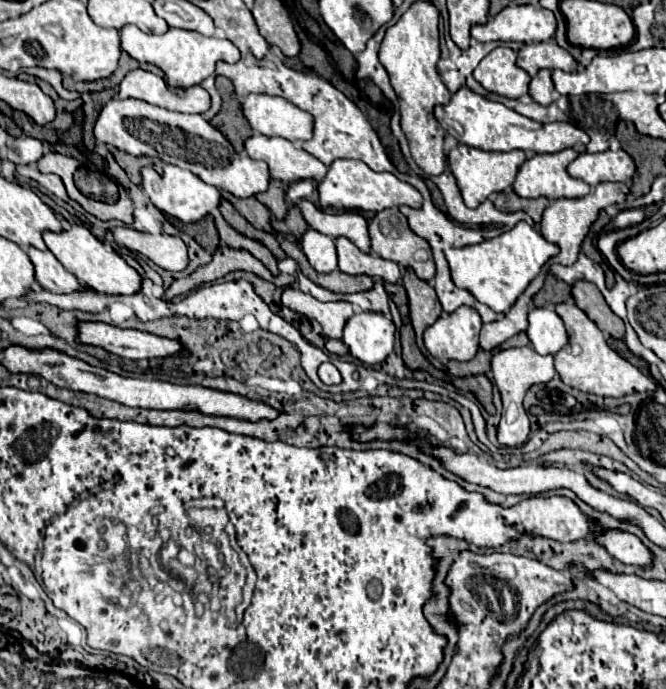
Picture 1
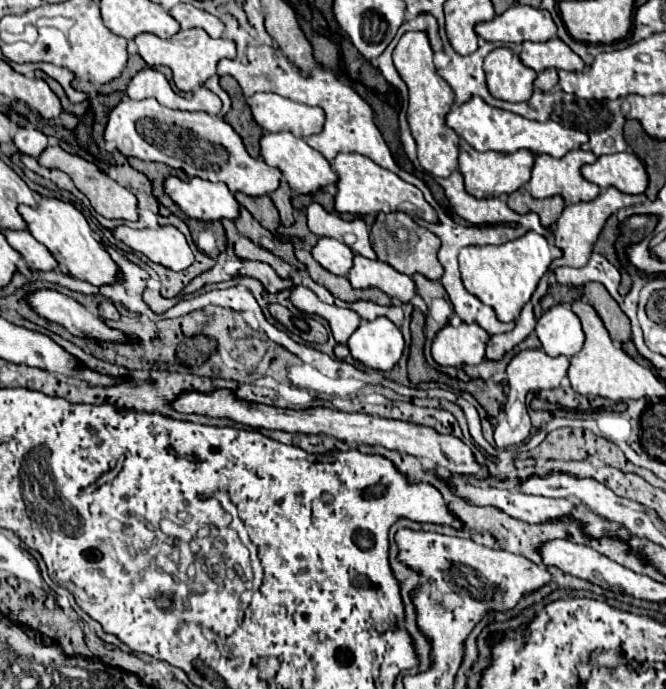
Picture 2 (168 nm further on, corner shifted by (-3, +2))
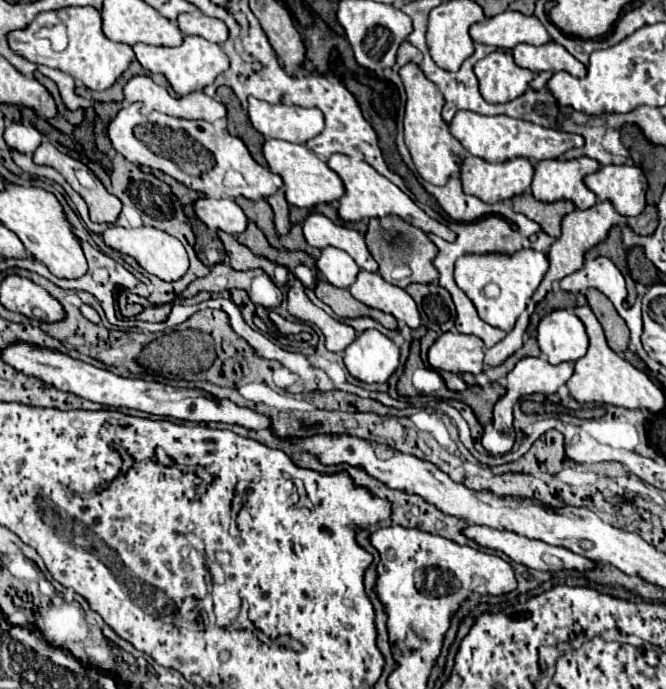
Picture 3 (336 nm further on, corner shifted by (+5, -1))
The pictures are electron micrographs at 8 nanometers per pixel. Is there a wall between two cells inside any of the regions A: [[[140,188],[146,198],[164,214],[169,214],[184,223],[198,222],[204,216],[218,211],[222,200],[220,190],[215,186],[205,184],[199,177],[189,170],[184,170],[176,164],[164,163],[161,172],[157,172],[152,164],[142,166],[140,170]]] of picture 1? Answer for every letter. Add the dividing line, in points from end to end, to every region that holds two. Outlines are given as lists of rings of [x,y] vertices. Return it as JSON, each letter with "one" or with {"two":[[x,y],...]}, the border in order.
{"A":"one"}

